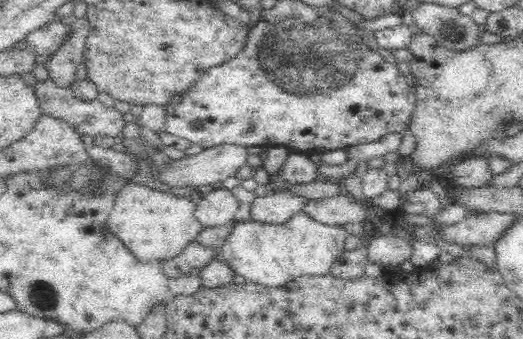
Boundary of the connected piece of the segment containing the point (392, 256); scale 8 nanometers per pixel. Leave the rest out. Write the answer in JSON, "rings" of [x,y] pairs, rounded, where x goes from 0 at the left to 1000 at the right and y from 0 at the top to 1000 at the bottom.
{"rings":[[[755,687],[707,708],[696,735],[707,776],[761,785],[792,755],[792,723],[782,702]]]}

